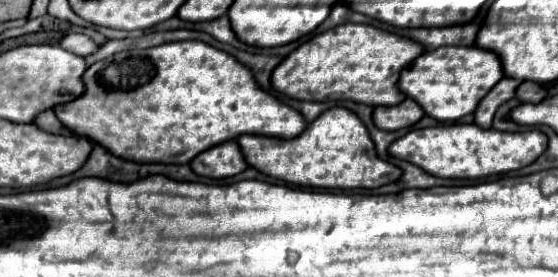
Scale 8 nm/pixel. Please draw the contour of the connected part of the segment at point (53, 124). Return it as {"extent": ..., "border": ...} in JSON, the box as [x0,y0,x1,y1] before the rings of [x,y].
{"extent":[33,109,69,135],"border":[[[45,109],[45,111],[41,111],[37,117],[35,117],[35,121],[33,121],[39,129],[43,129],[43,131],[49,131],[49,133],[57,133],[57,135],[69,135],[69,131],[59,123],[59,119],[55,117],[55,113],[51,111],[51,109]]]}

